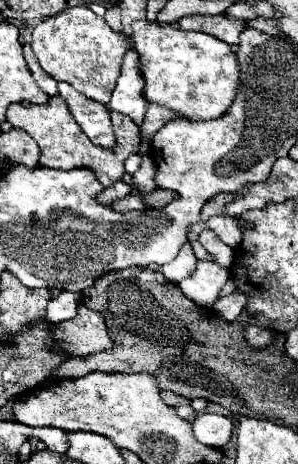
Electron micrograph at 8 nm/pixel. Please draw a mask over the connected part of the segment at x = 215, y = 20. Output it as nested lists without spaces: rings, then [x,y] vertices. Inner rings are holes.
[[[184,16],[178,20],[178,26],[182,30],[196,30],[210,34],[226,44],[238,44],[240,32],[246,28],[244,20],[228,20],[226,16]]]

